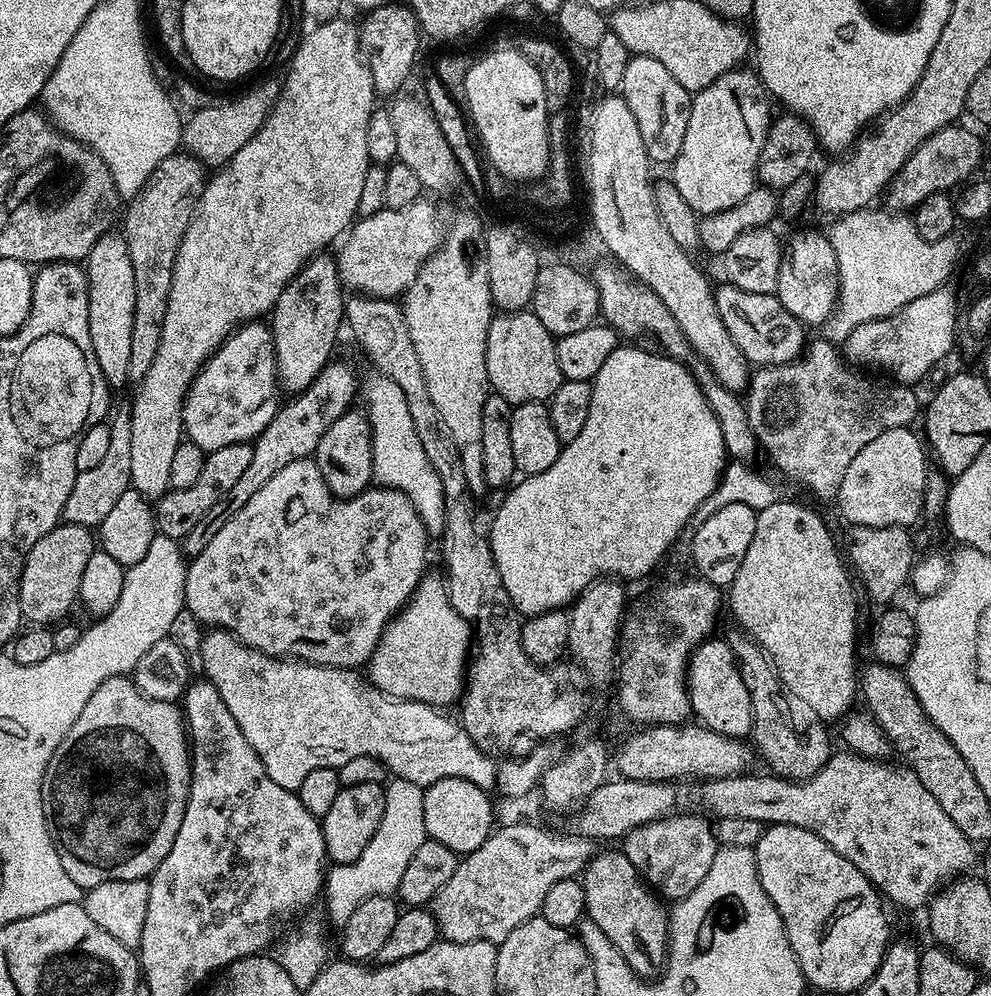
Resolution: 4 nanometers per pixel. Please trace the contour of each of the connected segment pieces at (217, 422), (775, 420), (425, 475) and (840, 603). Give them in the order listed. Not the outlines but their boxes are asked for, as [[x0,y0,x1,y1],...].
[[184,322,282,454],[746,338,922,500],[362,374,444,537],[726,498,858,722]]

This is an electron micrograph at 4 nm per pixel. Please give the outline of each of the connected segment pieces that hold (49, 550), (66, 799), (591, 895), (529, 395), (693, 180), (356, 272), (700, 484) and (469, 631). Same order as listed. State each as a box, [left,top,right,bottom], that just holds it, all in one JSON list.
[[20,522,97,626],[42,676,192,890],[582,851,670,978],[486,310,565,406],[670,66,770,217],[334,198,442,298],[490,346,726,617],[366,576,474,709]]

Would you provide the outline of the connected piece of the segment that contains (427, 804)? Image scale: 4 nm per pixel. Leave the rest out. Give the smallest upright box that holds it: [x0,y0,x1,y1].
[422,778,494,854]

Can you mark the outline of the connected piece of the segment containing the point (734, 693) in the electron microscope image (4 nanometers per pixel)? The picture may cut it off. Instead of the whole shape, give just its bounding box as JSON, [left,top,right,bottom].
[688,639,752,738]

